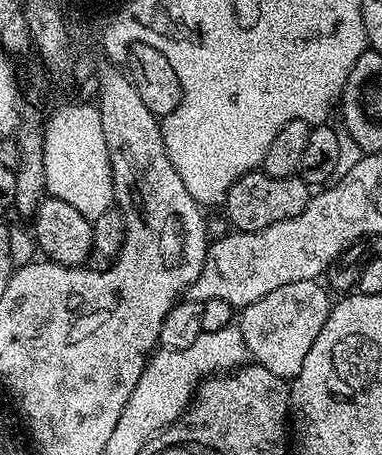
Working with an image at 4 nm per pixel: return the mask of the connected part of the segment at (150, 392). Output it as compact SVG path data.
M235 324L221 328L221 332L203 332L197 340L193 340L193 344L189 344L189 348L156 349L141 372L141 380L137 380L137 388L133 388L133 396L129 396L129 404L125 404L125 412L121 412L115 438L154 438L187 411L204 378L237 370L248 358L247 345Z

